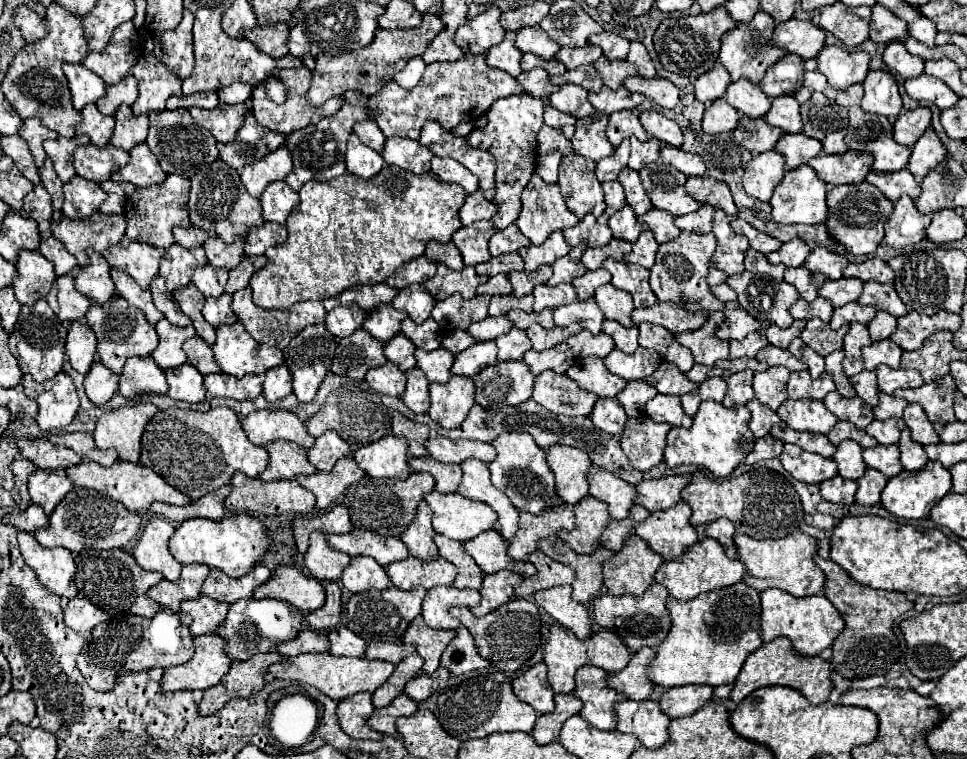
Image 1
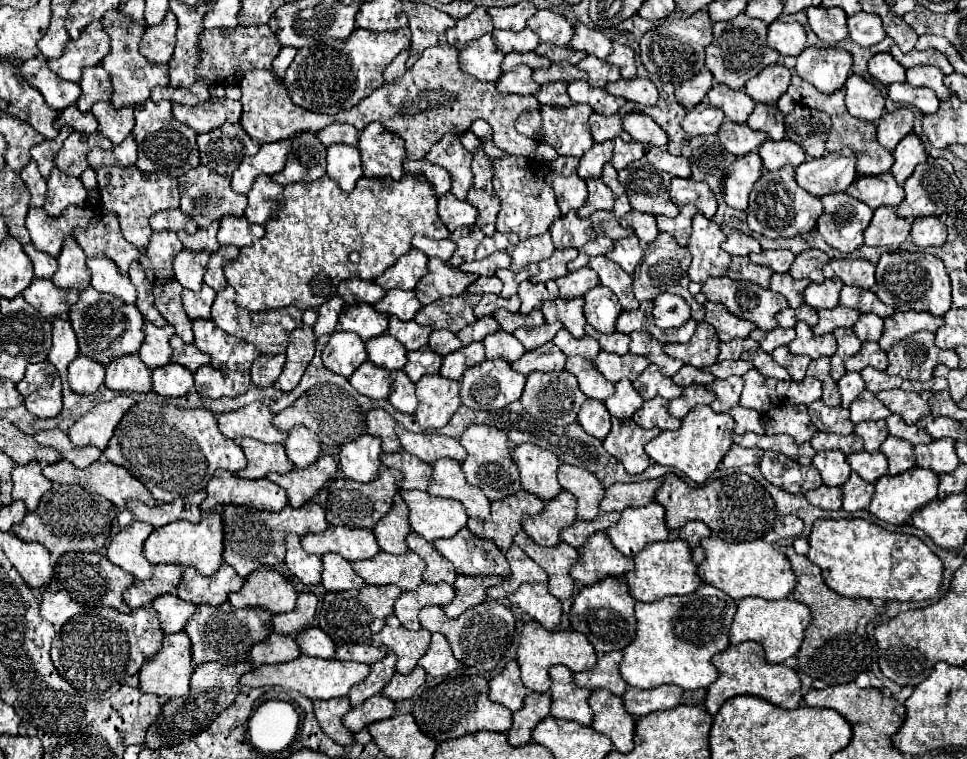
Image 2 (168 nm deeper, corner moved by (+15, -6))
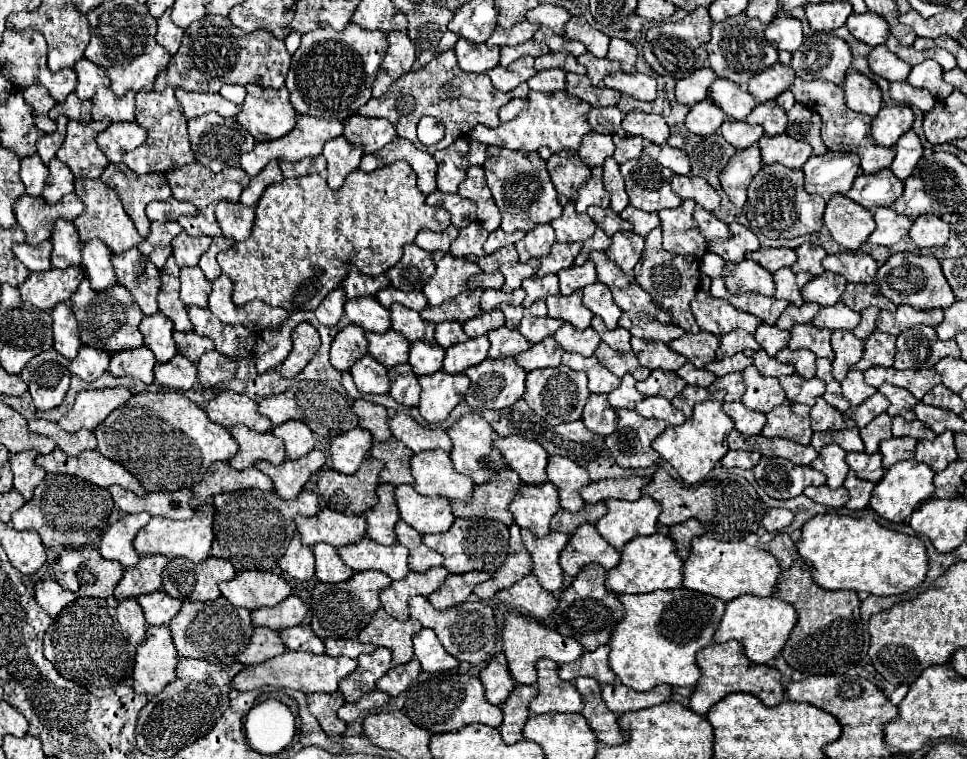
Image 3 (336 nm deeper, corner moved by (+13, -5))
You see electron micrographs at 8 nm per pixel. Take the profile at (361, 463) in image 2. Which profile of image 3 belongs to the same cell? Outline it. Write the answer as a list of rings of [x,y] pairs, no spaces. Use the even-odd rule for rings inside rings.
[[[355,428],[343,436],[333,438],[331,442],[331,462],[333,468],[341,474],[355,474],[363,460],[369,458],[373,438],[367,430]]]

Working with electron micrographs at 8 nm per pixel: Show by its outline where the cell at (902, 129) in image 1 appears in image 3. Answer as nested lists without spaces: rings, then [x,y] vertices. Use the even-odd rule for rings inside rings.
[[[883,106],[873,118],[871,134],[881,146],[893,146],[903,132],[913,126],[913,112],[909,106]]]

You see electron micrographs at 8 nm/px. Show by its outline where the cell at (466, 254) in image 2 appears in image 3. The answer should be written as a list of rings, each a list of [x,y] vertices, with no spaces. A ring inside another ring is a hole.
[[[471,222],[469,226],[459,230],[459,238],[451,244],[451,254],[457,258],[467,258],[467,256],[485,256],[483,252],[483,242],[487,240],[489,232],[483,230],[477,222]]]

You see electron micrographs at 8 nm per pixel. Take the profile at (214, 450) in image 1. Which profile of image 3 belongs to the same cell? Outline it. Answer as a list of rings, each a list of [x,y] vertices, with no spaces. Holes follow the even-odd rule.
[[[173,390],[141,392],[133,396],[129,402],[115,408],[107,416],[107,422],[99,424],[93,434],[99,442],[97,450],[127,468],[147,492],[191,488],[213,462],[227,462],[239,452],[239,444],[231,438],[227,428],[211,422],[201,406]]]

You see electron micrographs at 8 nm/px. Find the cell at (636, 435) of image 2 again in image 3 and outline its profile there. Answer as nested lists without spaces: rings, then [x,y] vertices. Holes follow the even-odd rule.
[[[617,410],[617,428],[605,438],[609,452],[621,468],[649,468],[659,462],[651,442],[667,428],[663,420],[645,420],[633,410]]]

